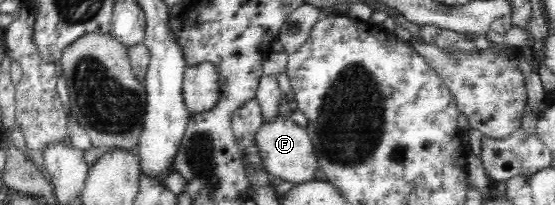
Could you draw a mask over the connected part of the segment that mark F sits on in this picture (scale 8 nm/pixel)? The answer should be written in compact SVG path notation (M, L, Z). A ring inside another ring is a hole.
M279 116L270 121L262 121L254 136L254 147L261 156L262 166L273 177L299 184L315 179L317 159L308 132L289 116Z

